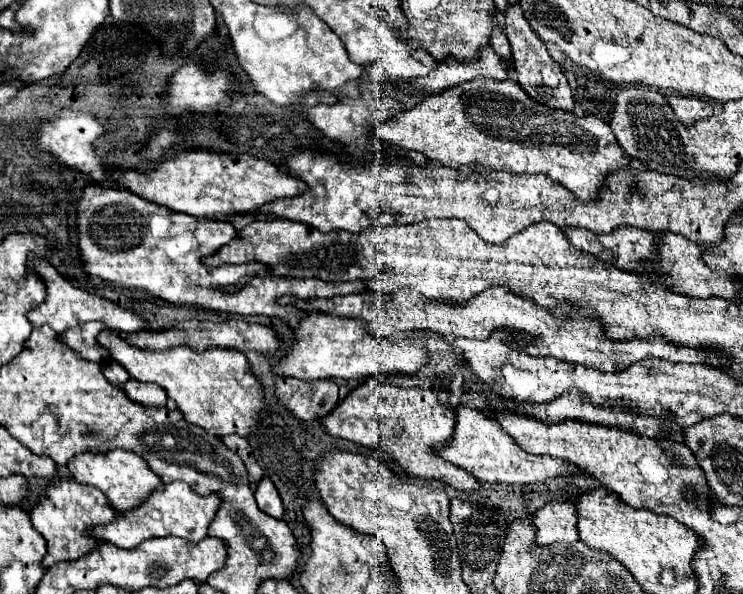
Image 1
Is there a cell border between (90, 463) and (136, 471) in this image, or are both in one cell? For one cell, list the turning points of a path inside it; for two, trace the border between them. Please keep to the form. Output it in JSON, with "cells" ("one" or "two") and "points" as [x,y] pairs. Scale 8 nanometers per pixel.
{"cells":"one","points":[[122,476],[134,469]]}

